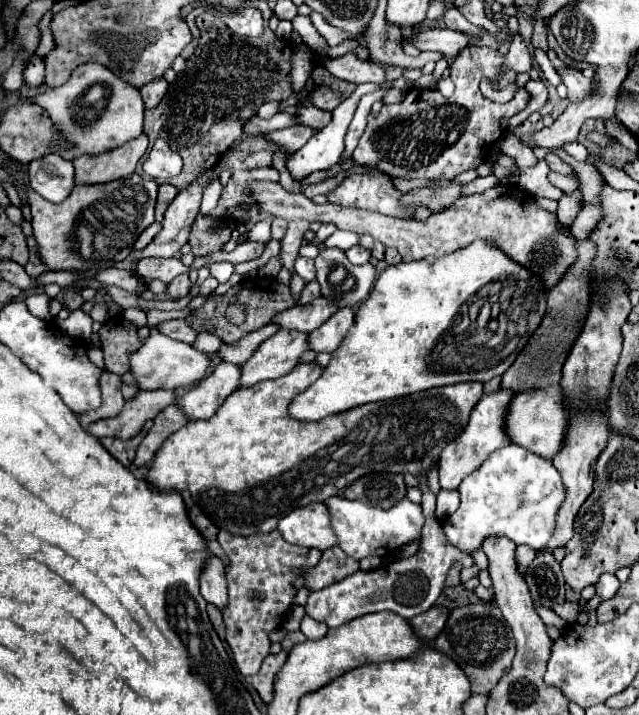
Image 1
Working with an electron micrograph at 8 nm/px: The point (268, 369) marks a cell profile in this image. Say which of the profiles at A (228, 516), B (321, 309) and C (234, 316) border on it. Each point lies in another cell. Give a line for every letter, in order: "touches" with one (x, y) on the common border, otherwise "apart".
A: touches (269, 378)
B: touches (294, 330)
C: apart

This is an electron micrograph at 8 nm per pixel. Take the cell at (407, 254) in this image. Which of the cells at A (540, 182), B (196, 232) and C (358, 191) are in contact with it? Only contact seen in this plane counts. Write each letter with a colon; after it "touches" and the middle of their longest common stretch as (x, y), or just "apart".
A: touches (526, 191)
B: touches (254, 180)
C: touches (368, 210)

